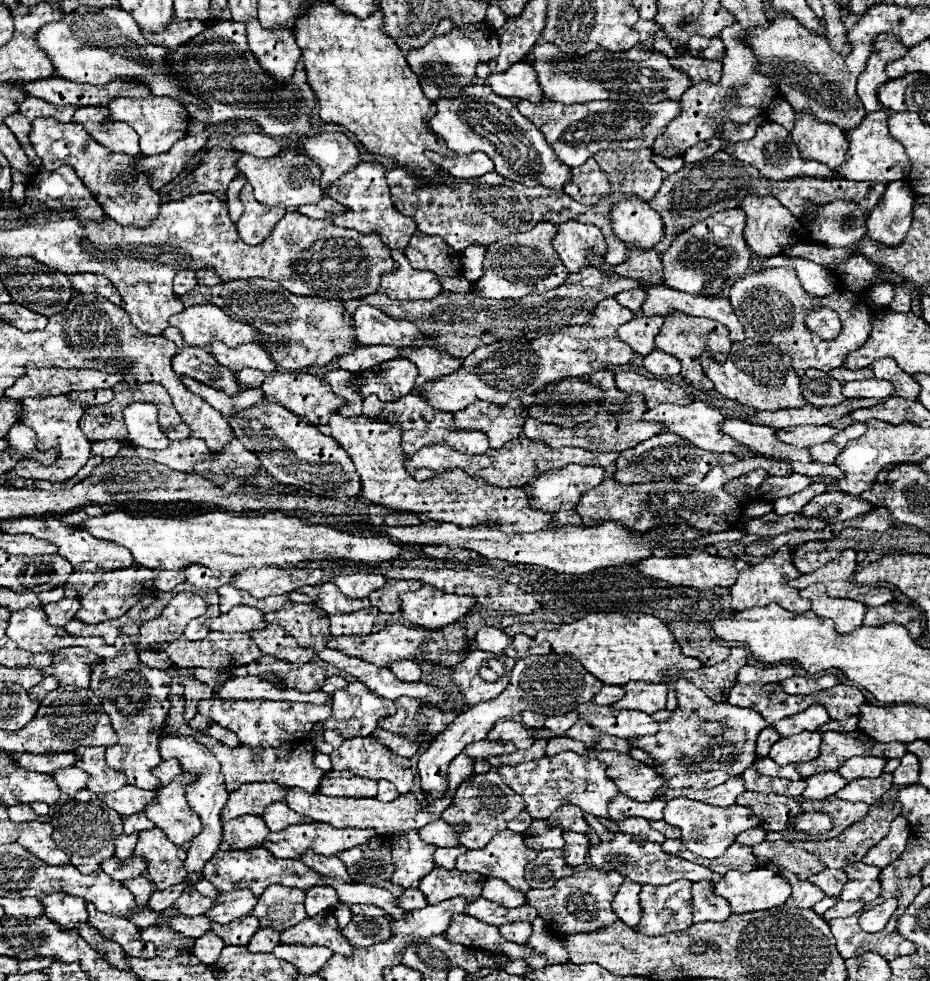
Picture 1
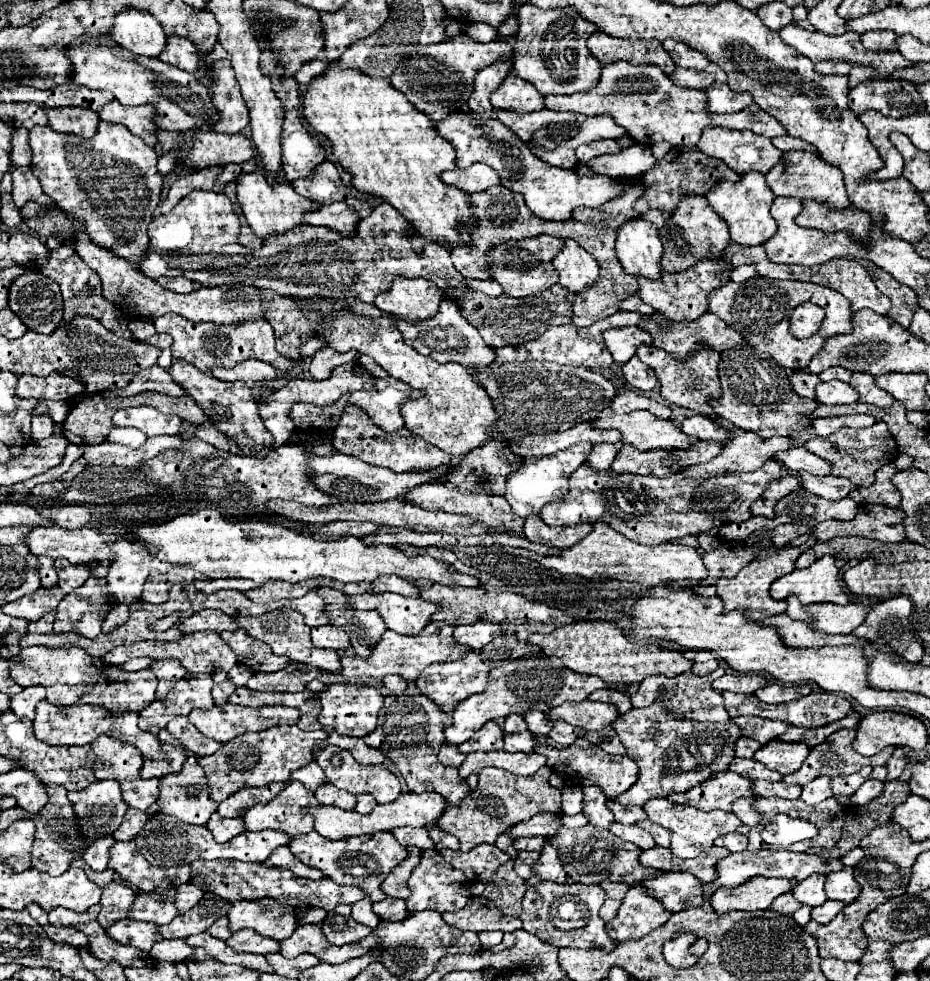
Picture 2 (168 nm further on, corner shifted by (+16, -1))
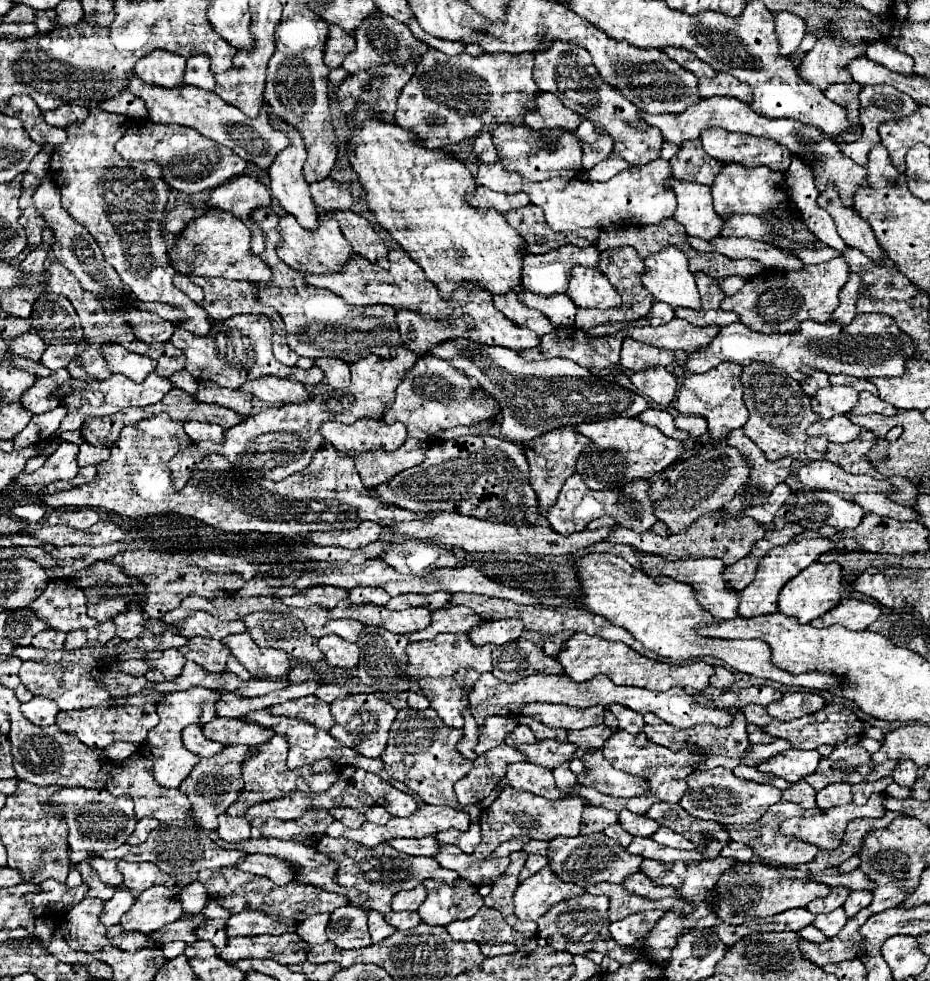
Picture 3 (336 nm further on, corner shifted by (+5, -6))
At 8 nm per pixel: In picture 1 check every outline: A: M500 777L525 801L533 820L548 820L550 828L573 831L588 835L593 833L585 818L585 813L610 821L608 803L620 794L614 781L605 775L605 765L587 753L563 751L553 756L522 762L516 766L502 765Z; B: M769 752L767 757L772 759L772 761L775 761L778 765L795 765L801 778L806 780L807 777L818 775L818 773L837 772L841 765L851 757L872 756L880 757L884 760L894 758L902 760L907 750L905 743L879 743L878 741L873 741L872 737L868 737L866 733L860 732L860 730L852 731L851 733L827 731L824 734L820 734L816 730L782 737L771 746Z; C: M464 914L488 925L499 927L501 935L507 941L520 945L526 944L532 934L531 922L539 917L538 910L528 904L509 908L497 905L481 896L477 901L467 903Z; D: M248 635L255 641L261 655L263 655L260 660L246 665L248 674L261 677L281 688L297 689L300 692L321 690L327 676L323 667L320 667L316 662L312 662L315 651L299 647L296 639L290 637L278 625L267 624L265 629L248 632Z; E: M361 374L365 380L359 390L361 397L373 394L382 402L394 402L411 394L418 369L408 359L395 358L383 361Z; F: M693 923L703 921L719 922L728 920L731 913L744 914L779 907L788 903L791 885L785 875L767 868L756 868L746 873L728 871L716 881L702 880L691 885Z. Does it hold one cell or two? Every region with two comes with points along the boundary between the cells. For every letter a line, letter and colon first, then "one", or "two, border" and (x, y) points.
A: two, border (585, 812), (575, 804), (565, 803), (548, 819)
B: two, border (822, 734), (818, 756), (809, 761), (798, 762), (795, 765)
C: two, border (530, 922), (517, 920), (502, 924), (499, 927)
D: two, border (263, 656), (268, 654), (295, 665), (311, 662)
E: one
F: two, border (715, 881), (713, 885), (714, 892), (727, 902), (731, 912)

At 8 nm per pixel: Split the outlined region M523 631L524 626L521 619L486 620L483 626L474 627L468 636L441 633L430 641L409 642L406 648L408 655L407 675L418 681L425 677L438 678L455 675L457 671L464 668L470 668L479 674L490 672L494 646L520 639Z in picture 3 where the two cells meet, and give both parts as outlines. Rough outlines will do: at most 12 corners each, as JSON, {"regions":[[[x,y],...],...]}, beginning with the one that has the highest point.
{"regions":[[[521,619],[486,620],[468,634],[478,646],[520,639]],[[437,634],[409,642],[407,675],[421,680],[492,670],[492,644]]]}

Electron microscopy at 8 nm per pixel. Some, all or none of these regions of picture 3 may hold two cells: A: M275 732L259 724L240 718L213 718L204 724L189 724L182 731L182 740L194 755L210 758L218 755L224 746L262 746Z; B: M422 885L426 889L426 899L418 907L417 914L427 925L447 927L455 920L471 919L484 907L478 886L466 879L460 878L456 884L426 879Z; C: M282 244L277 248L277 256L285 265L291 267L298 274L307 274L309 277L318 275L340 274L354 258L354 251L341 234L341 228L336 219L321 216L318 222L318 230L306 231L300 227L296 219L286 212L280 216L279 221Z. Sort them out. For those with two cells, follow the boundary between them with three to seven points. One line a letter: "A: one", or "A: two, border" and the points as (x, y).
A: two, border (202, 724), (201, 730), (209, 739), (224, 745)
B: one
C: one

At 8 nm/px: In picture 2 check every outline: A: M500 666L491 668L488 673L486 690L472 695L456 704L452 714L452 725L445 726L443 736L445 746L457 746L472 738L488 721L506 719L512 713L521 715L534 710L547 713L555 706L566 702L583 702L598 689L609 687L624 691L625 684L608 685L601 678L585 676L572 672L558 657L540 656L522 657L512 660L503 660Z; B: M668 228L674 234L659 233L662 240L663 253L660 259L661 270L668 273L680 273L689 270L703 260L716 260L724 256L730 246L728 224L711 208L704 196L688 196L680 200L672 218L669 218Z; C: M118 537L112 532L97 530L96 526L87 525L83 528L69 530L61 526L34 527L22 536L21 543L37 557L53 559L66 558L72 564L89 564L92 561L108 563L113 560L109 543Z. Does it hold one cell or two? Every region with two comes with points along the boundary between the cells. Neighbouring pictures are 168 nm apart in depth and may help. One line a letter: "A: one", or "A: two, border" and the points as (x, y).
A: one
B: one
C: one

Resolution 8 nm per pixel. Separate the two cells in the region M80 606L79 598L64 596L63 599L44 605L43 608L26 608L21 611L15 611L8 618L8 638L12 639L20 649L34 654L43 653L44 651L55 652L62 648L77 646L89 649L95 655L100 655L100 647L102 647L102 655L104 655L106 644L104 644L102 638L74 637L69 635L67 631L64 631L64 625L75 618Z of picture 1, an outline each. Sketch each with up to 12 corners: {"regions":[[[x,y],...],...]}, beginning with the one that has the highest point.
{"regions":[[[79,598],[43,606],[49,625],[63,627],[80,609]],[[43,608],[15,611],[8,638],[29,653],[72,646],[104,655],[100,637],[49,625]]]}

